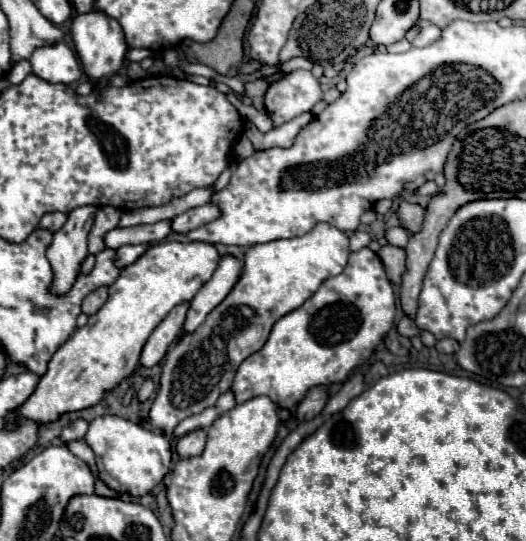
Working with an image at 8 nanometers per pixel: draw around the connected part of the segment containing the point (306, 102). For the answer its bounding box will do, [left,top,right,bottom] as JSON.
[266,70,322,128]

